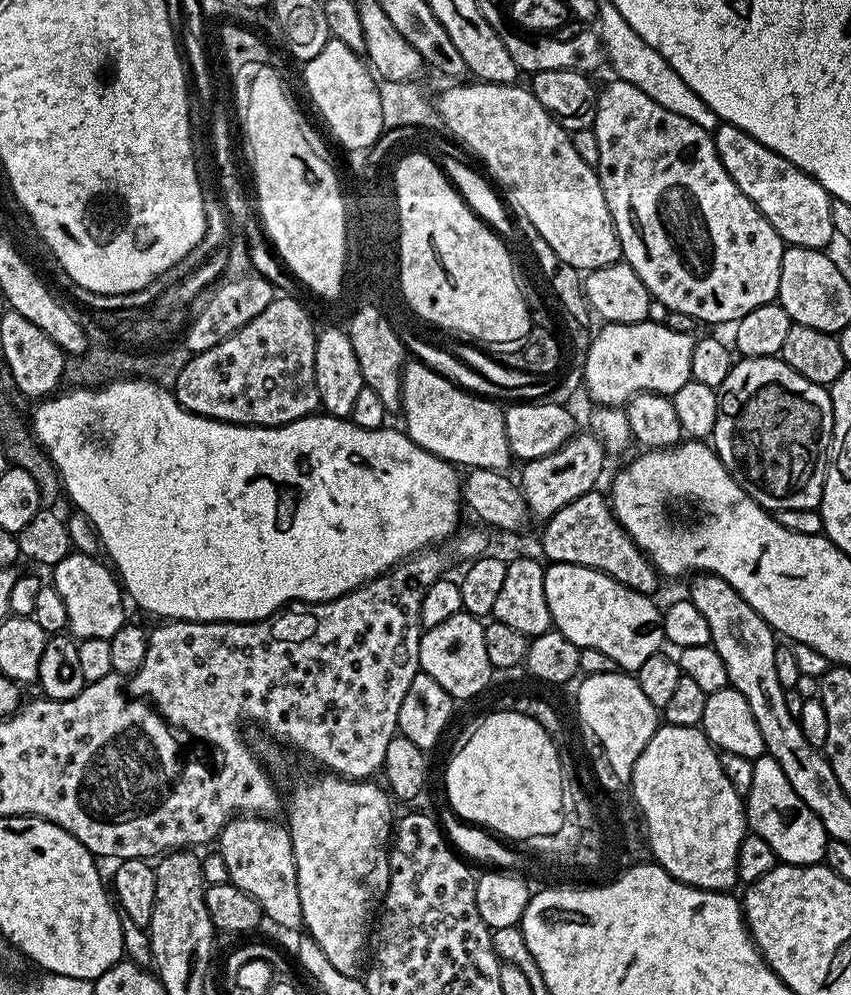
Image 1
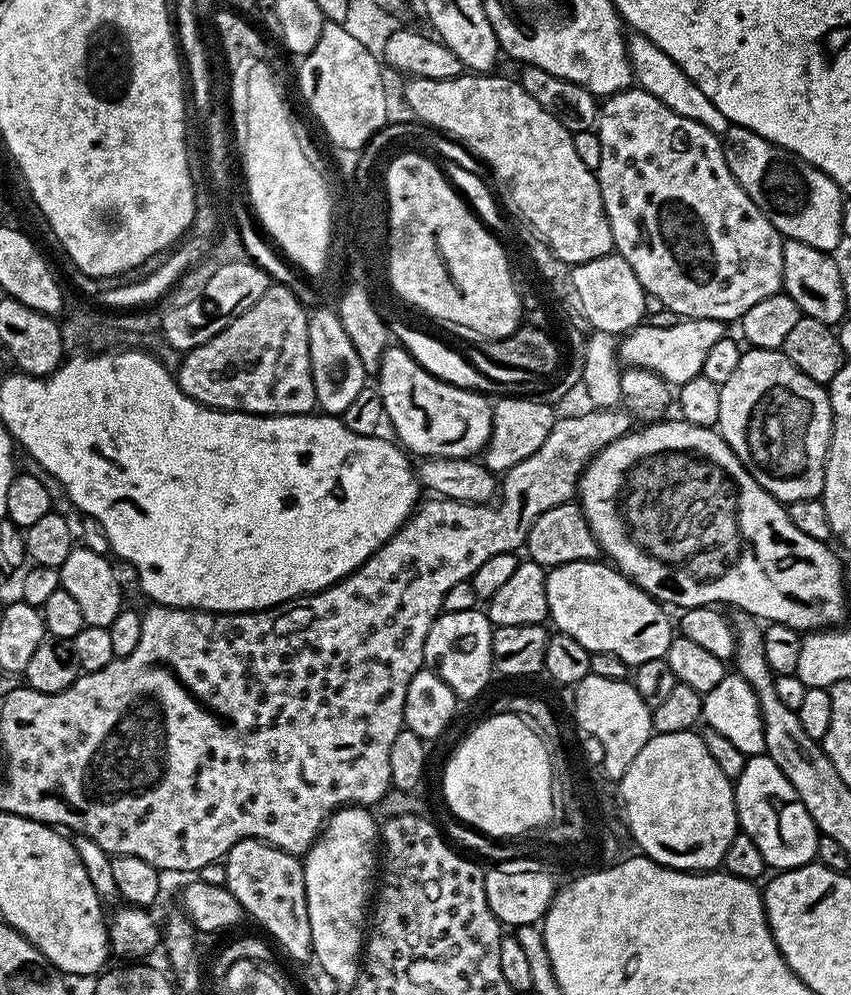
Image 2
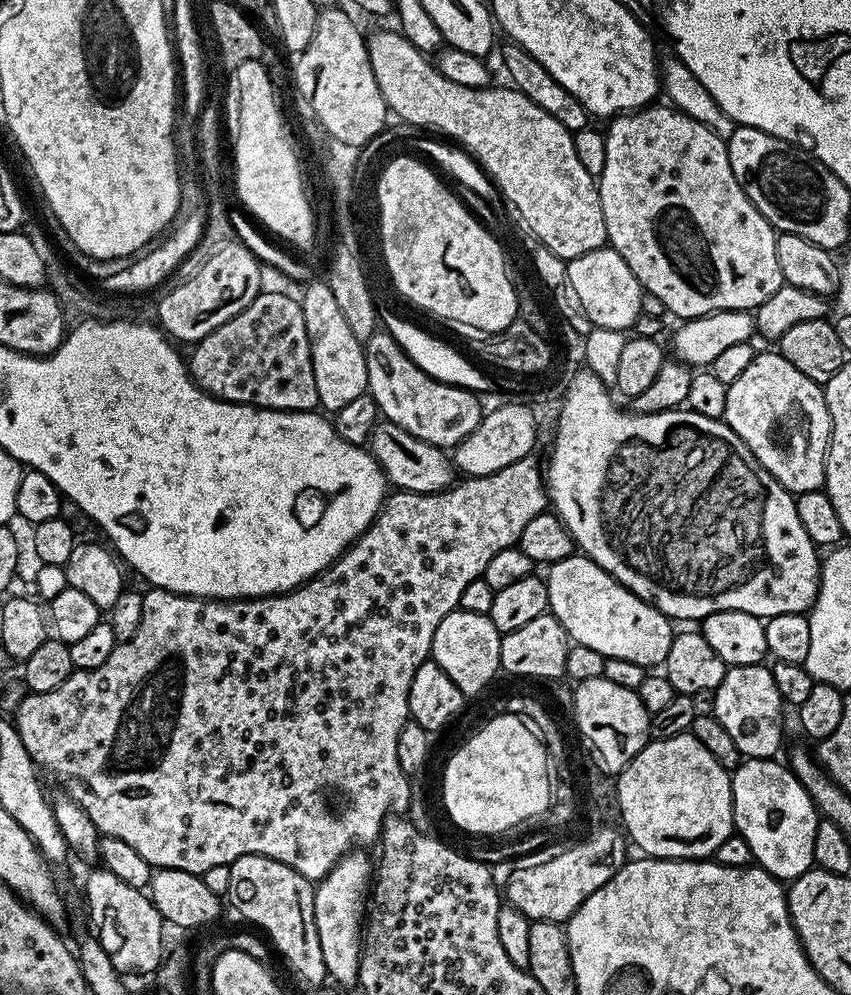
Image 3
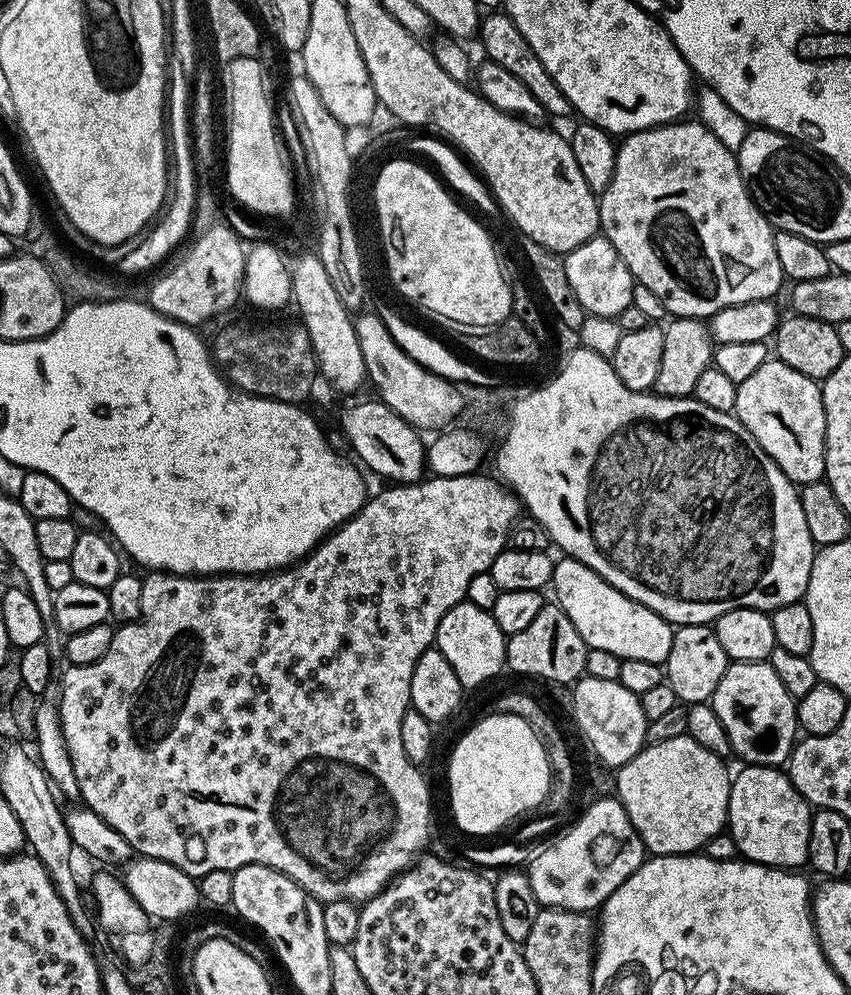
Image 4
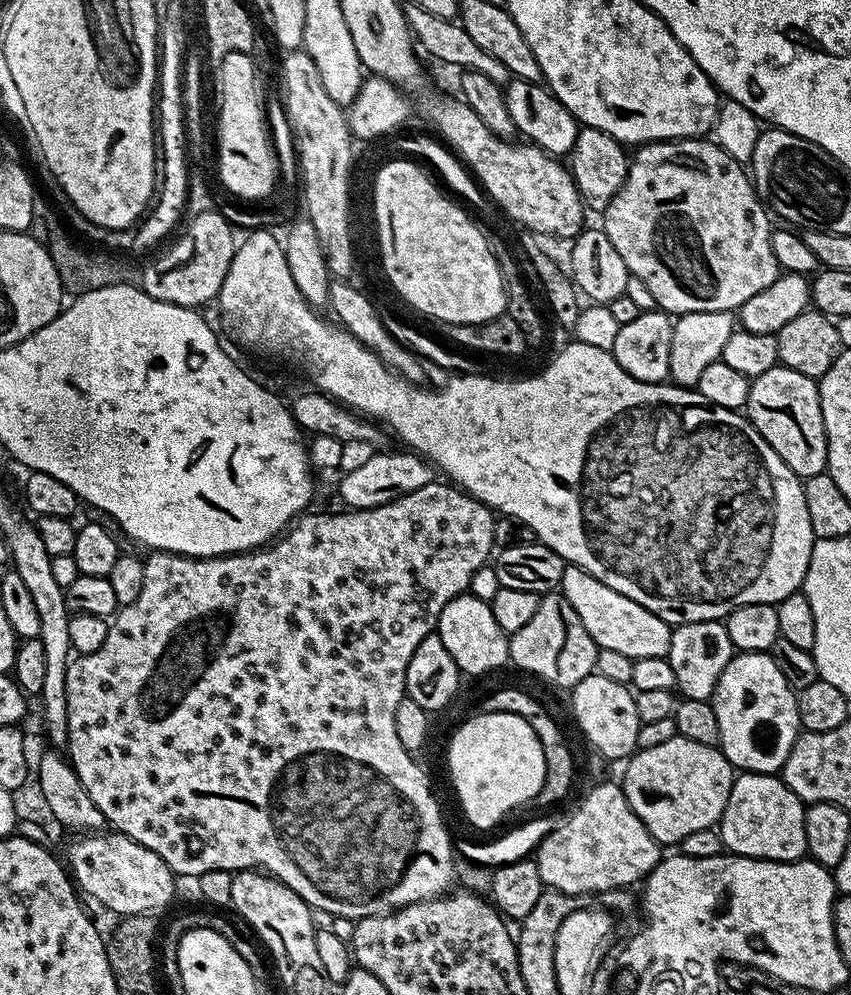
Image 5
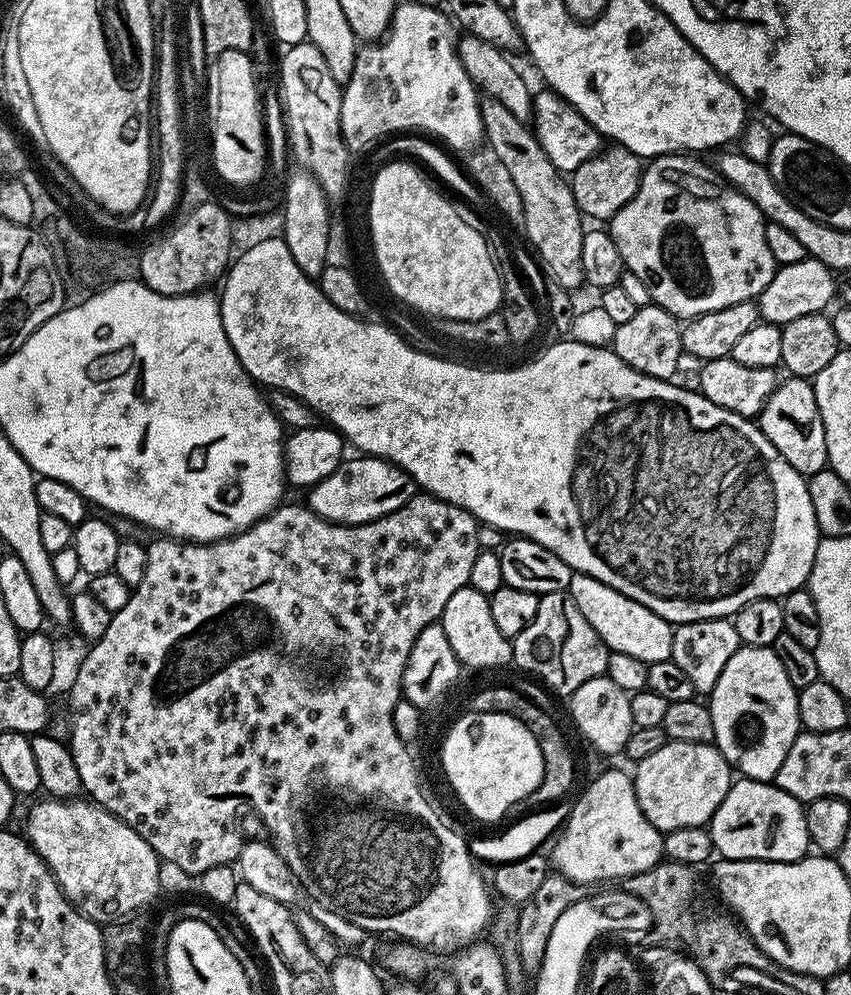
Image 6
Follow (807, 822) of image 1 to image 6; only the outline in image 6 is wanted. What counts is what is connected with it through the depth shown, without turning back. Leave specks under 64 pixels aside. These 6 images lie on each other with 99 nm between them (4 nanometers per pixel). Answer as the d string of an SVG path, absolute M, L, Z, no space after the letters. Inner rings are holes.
M737 779L726 798L722 798L722 806L718 806L710 821L712 847L726 860L773 860L783 864L803 860L810 852L805 811L805 805L801 801L786 794L786 790L776 787L775 783L767 780Z

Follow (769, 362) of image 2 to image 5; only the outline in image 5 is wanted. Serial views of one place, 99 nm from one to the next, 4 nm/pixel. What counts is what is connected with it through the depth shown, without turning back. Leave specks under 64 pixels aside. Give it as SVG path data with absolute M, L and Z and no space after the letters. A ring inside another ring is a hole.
M783 366L766 370L749 383L746 415L795 476L817 476L827 469L828 439L822 422L820 389L813 377Z

